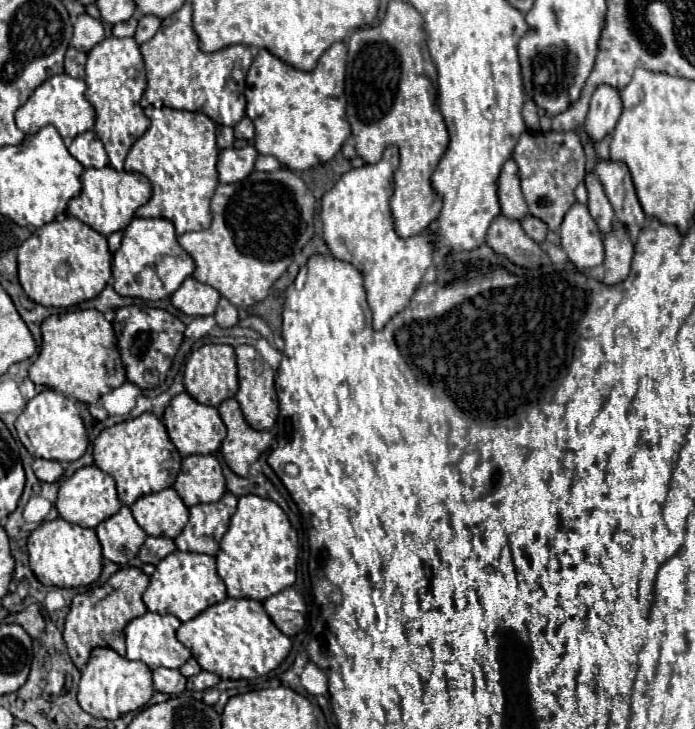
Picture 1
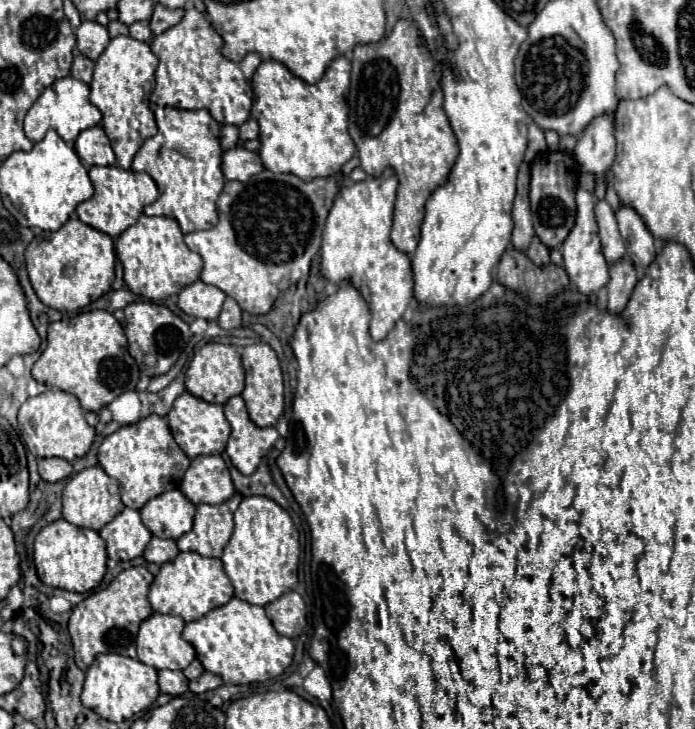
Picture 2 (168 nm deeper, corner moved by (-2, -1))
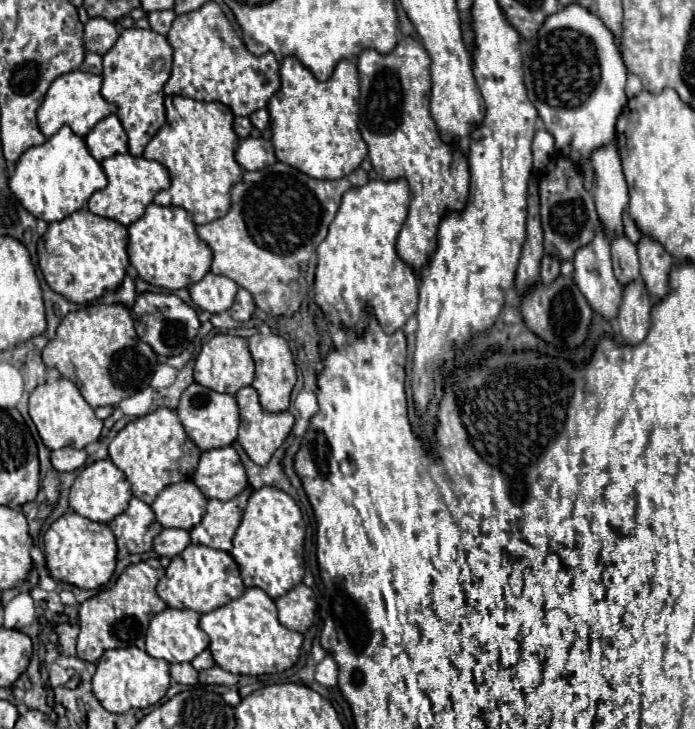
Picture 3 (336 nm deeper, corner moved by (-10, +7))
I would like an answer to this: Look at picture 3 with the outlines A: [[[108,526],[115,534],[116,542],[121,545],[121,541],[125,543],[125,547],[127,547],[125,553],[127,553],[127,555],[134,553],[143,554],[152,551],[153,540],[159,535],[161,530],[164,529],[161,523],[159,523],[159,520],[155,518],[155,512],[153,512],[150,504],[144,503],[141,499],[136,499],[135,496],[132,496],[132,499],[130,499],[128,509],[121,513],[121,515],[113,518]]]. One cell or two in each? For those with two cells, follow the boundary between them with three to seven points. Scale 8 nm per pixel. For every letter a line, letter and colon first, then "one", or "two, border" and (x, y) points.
A: one

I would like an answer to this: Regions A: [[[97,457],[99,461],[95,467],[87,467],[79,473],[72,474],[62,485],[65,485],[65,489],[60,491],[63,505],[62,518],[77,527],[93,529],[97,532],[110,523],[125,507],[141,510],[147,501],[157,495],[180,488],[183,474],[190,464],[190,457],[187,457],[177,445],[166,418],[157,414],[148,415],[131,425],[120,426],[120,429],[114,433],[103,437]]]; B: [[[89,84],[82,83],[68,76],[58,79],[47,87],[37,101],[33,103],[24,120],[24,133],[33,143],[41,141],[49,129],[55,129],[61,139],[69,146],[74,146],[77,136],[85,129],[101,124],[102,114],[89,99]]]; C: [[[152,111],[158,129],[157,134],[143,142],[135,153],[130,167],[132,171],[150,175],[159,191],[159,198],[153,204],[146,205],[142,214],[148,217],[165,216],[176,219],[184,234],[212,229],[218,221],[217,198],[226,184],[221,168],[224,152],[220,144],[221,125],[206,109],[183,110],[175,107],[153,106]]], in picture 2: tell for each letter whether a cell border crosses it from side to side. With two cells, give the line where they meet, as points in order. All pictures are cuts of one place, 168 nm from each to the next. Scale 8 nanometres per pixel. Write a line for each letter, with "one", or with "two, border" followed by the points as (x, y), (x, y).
A: two, border (97, 464), (118, 482), (120, 499), (126, 506)
B: one
C: one

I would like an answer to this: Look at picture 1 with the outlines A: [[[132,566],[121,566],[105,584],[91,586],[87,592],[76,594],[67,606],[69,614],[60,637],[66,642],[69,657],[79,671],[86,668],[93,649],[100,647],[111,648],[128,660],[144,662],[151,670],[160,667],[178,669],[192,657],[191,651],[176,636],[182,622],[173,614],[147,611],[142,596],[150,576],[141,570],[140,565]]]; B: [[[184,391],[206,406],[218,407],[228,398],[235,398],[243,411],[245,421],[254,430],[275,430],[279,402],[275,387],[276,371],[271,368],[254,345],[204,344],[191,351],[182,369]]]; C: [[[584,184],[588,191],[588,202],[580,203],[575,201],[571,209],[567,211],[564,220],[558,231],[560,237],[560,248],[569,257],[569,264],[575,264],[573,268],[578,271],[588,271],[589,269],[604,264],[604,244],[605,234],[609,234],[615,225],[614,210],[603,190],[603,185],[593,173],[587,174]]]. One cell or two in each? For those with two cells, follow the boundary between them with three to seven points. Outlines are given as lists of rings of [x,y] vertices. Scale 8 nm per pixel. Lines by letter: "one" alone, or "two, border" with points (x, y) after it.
A: two, border (147, 612), (135, 617), (124, 628), (126, 656)
B: two, border (234, 347), (238, 379), (238, 389), (234, 397)
C: two, border (586, 203), (588, 212), (603, 235)

